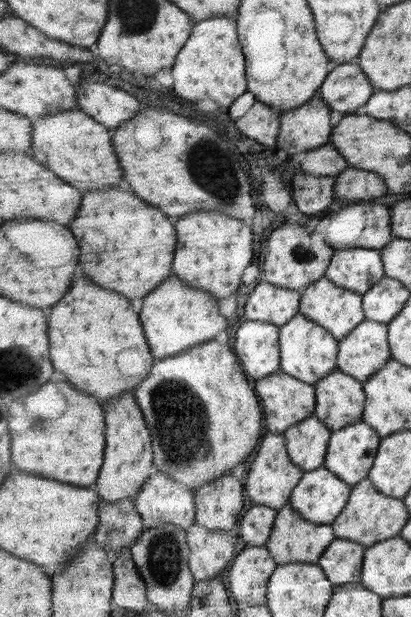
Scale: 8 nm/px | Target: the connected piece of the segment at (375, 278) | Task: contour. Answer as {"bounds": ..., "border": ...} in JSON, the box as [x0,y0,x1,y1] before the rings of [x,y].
{"bounds":[326,248,385,295],"border":[[[374,248],[334,251],[326,276],[338,286],[364,295],[385,277],[385,261]]]}

